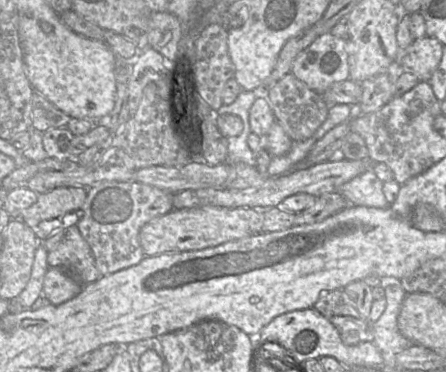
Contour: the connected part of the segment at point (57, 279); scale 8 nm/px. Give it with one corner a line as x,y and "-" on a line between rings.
49,267
45,274
42,295
51,304
59,305
77,296
83,286
60,269

